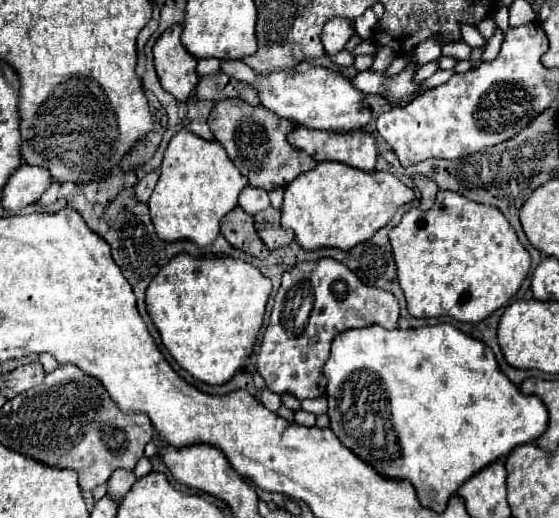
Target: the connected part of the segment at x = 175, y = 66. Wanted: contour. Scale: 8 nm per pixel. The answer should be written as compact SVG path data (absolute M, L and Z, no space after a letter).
M181 25L169 27L153 45L155 71L161 87L169 91L175 99L187 101L197 87L197 59L185 51L181 45Z

